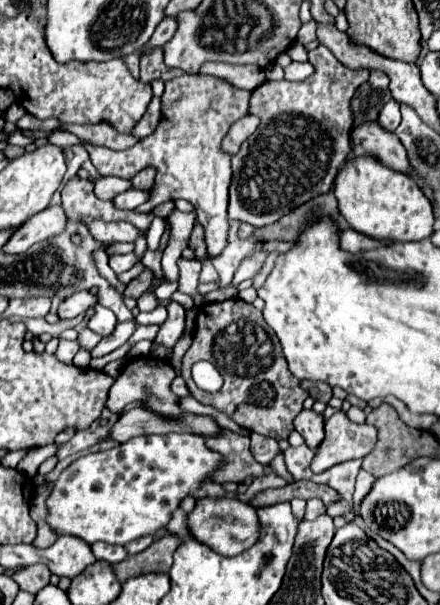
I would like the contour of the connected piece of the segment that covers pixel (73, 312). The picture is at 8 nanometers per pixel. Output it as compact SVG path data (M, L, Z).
M80 291L78 295L72 295L66 301L62 301L62 305L58 307L58 317L60 319L76 317L76 315L88 311L90 307L94 307L96 303L98 303L98 299L94 299L94 295L90 295L90 291Z

